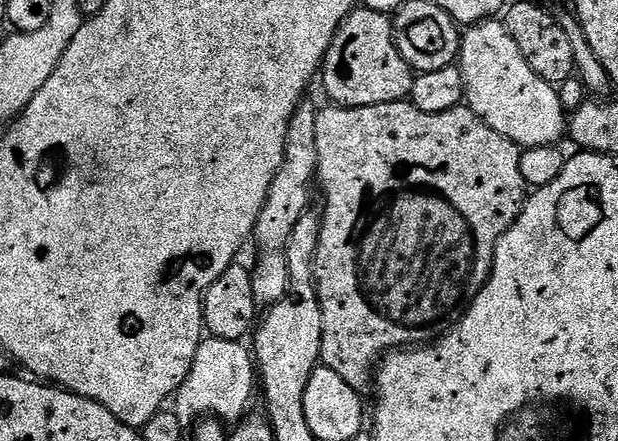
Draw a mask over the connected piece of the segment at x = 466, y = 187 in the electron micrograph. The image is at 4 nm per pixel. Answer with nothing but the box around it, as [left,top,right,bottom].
[312,100,528,391]

